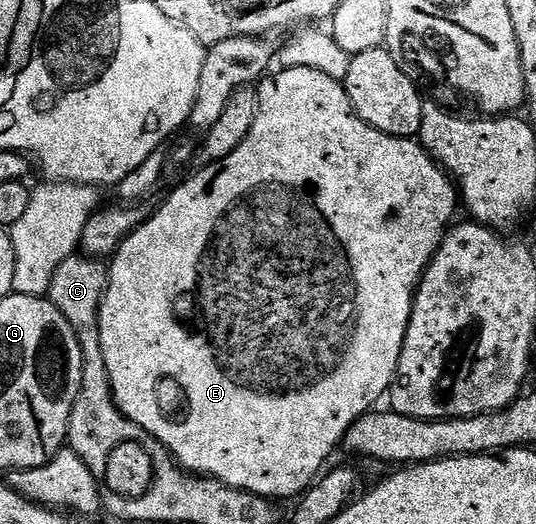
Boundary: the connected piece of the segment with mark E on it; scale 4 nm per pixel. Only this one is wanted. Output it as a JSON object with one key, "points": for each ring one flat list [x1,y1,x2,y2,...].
{"points":[[316,68,279,71,257,83,258,111,244,144,223,162,194,170,191,178,176,187,170,199,137,226,109,259,110,279,100,308,100,348,104,352,104,368,108,368,110,393,118,410,167,446,183,470,195,476,214,478,225,486,261,498,294,500,314,485,334,449,343,445,352,424,371,413,377,407,374,405,387,397,414,311,414,294,422,281,422,273,442,244,443,234,455,221,454,213,460,210,460,195,446,171,417,141,389,138,357,118,343,83,324,76,324,72,316,72]]}

